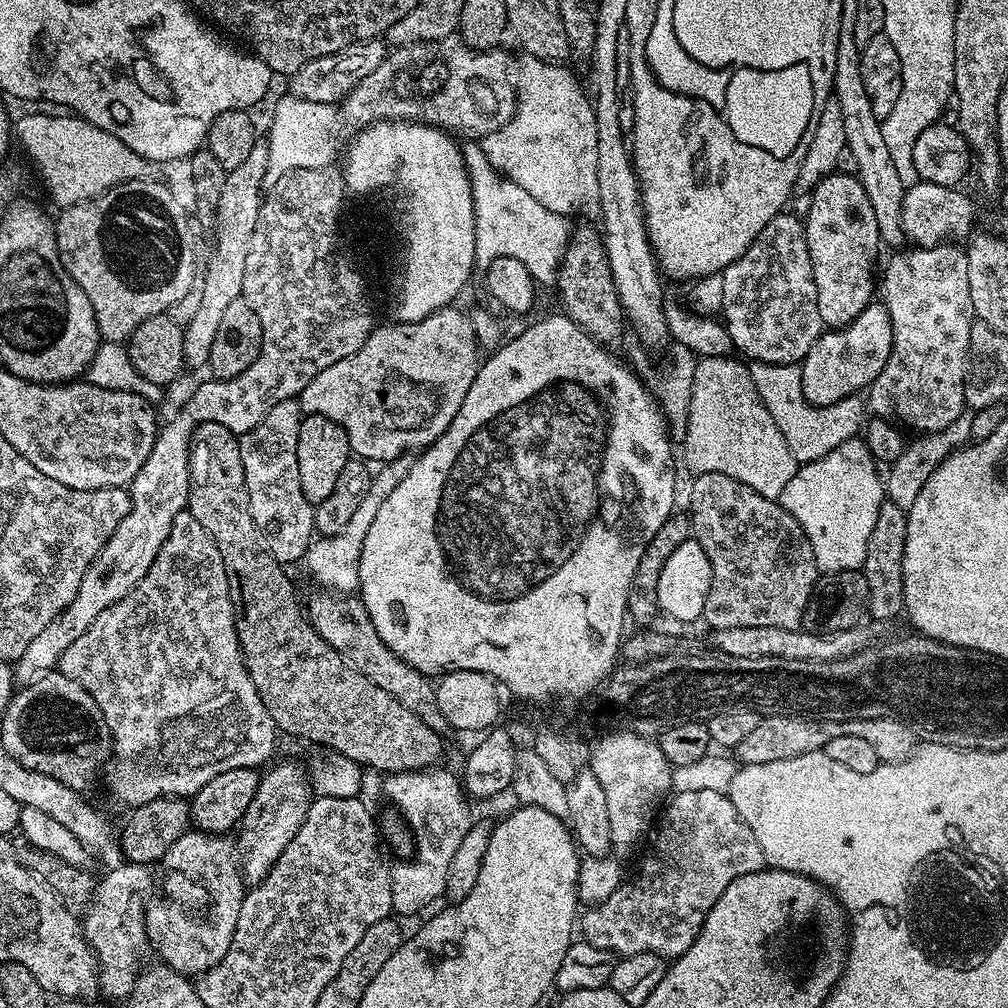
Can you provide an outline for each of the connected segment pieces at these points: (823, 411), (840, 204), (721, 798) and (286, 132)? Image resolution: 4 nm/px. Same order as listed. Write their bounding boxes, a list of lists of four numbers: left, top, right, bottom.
[[747,360,866,465],[803,170,882,329],[578,790,766,958],[265,94,338,182]]

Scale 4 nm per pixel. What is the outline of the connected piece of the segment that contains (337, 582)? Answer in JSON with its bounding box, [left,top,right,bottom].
[303,458,409,594]

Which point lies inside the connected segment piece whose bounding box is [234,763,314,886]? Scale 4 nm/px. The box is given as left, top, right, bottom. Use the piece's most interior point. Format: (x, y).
(284, 796)

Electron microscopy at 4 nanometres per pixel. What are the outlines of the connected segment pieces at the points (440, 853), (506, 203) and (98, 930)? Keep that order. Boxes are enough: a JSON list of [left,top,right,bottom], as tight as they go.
[[383,767,474,916],[462,143,570,285],[82,862,154,1001]]

